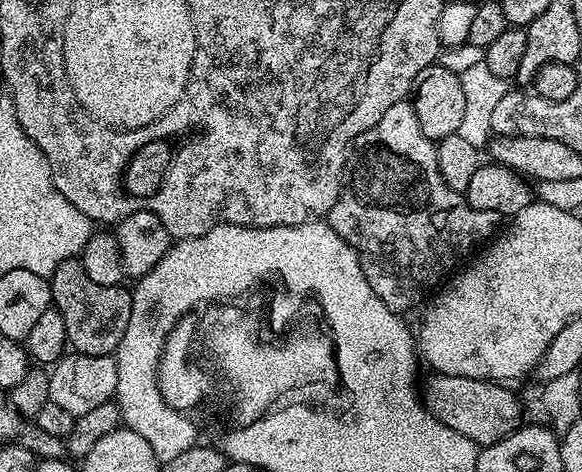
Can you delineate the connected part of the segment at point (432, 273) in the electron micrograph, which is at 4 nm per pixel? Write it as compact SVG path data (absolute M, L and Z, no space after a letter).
M403 99L395 102L395 106L390 106L383 113L383 118L379 118L379 122L375 122L375 126L371 126L371 130L367 130L353 139L347 157L347 171L341 181L341 193L335 202L335 206L328 214L327 223L335 230L335 234L339 234L339 238L343 238L343 242L350 244L358 256L360 256L363 274L367 278L371 290L375 290L375 294L383 302L383 306L387 306L390 310L398 314L405 314L405 311L412 304L419 303L421 299L424 301L462 263L460 260L472 248L478 247L477 249L480 249L486 242L492 241L502 227L503 217L495 210L475 210L470 206L468 199L462 193L451 190L445 185L443 178L439 174L439 166L437 165L436 143L429 140L427 134L423 134L423 130L419 126L419 118L415 118L415 110L413 109L412 103L408 99Z

